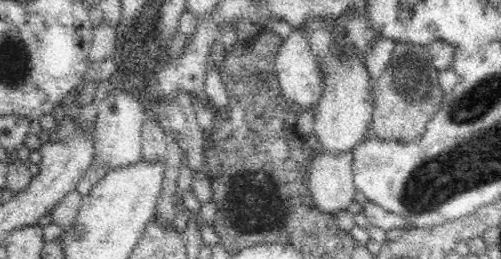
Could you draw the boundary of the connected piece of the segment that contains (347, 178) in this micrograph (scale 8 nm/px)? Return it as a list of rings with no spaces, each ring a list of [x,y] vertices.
[[[352,153],[341,156],[315,154],[310,164],[308,191],[315,206],[329,216],[347,212],[356,193],[352,179]]]

